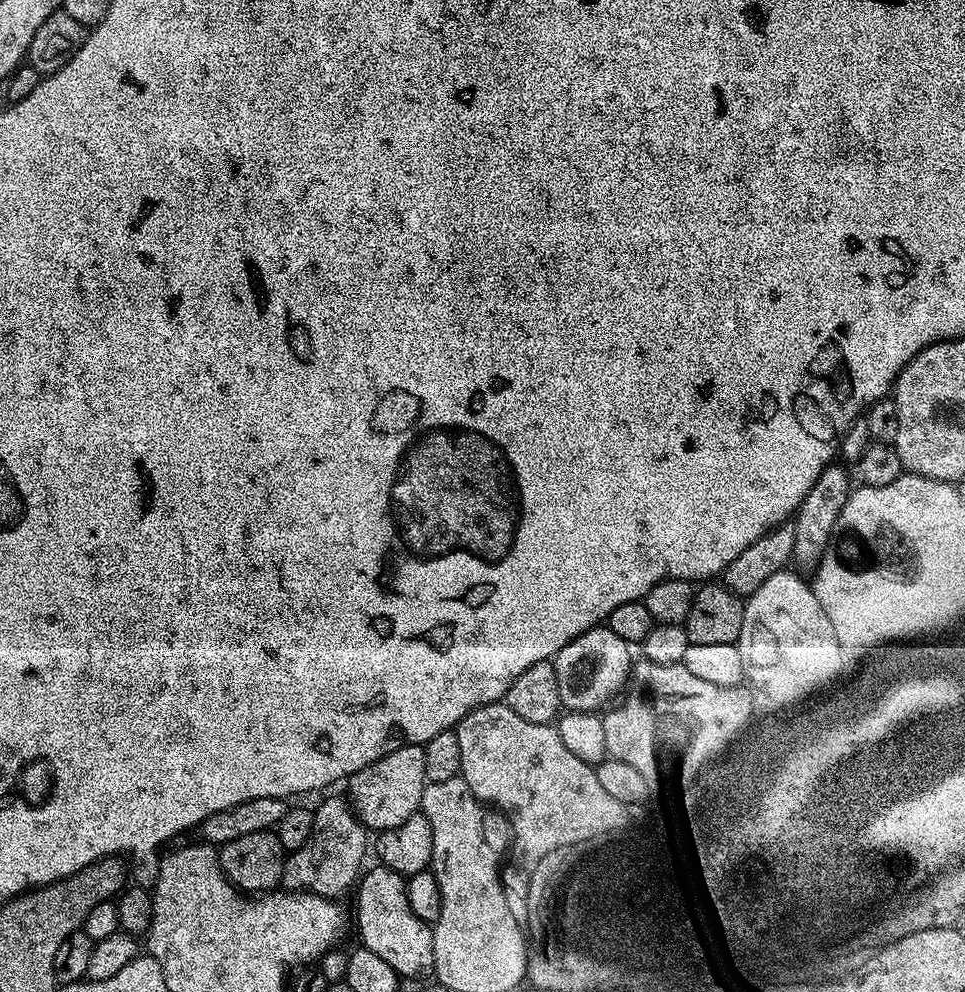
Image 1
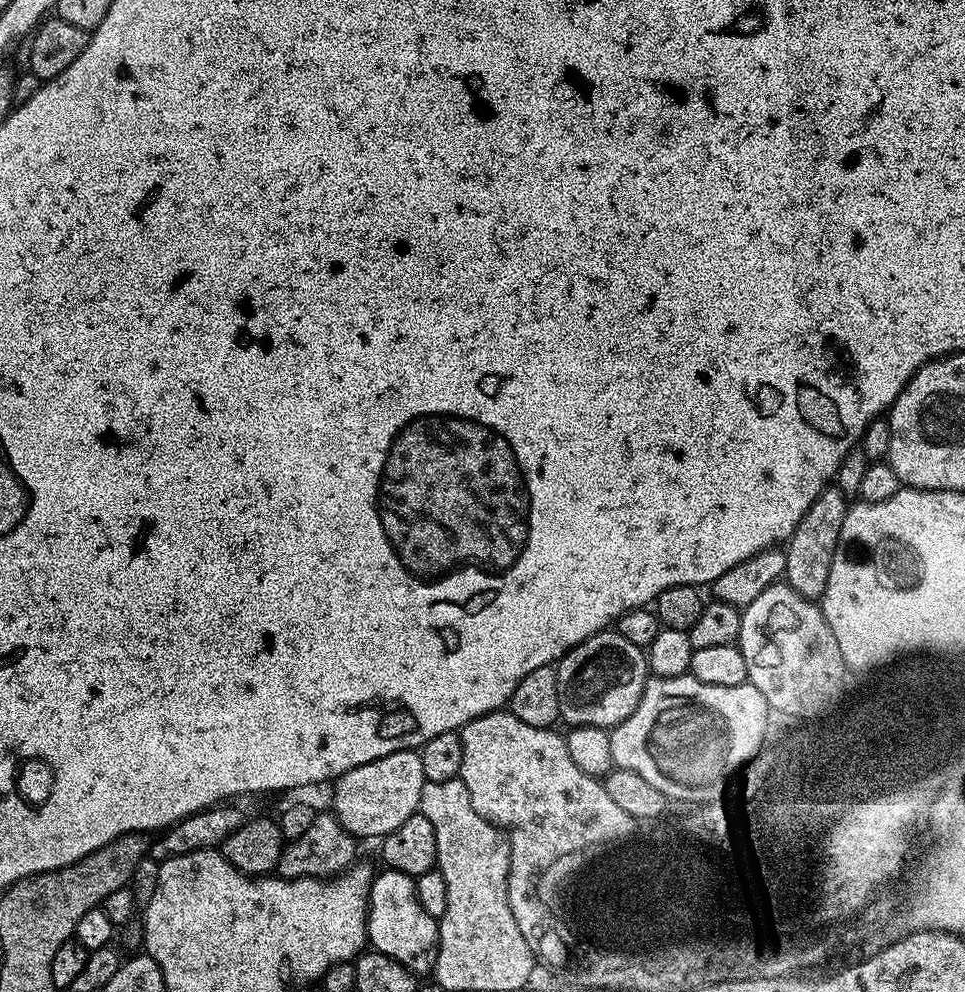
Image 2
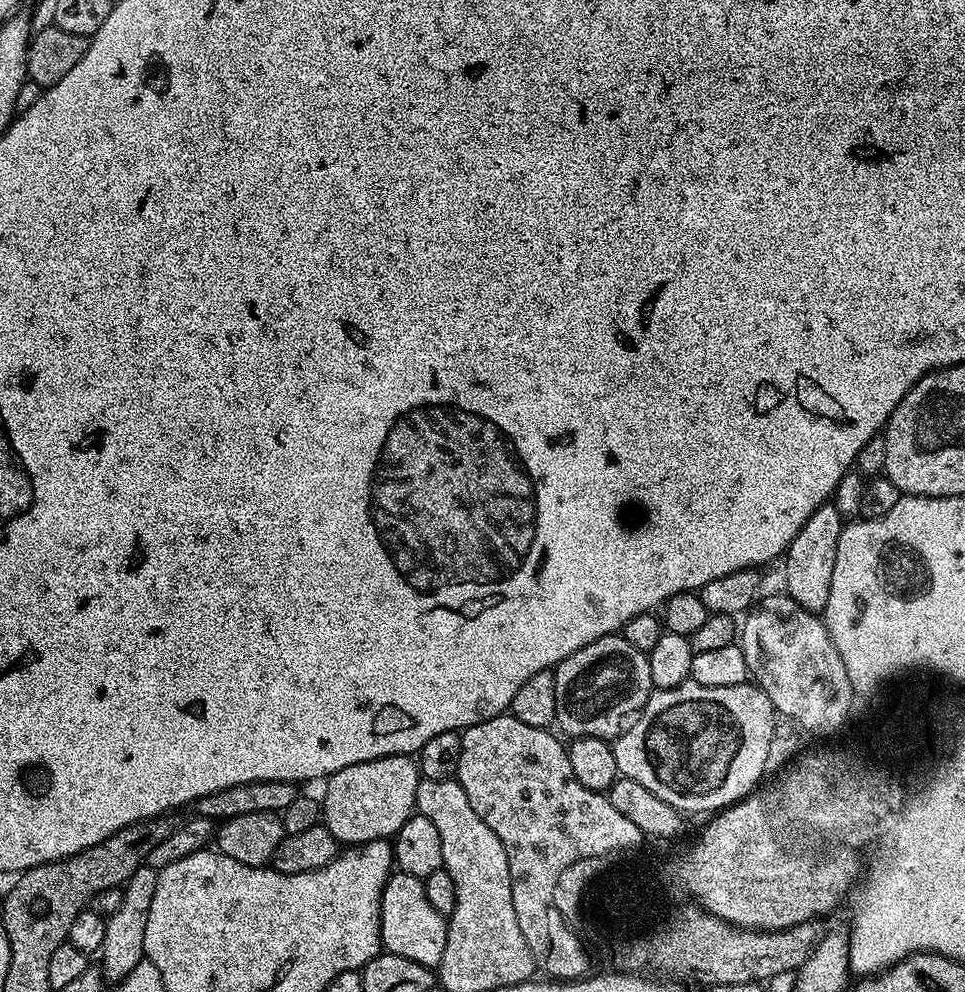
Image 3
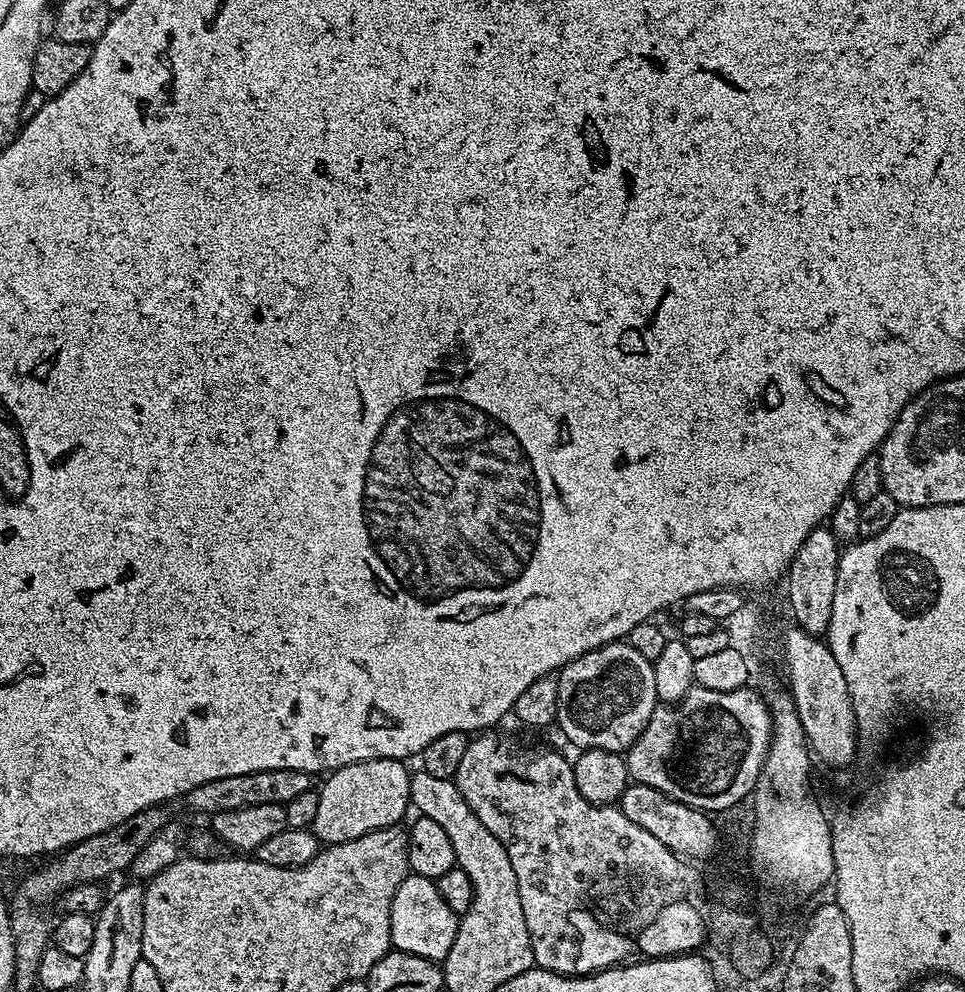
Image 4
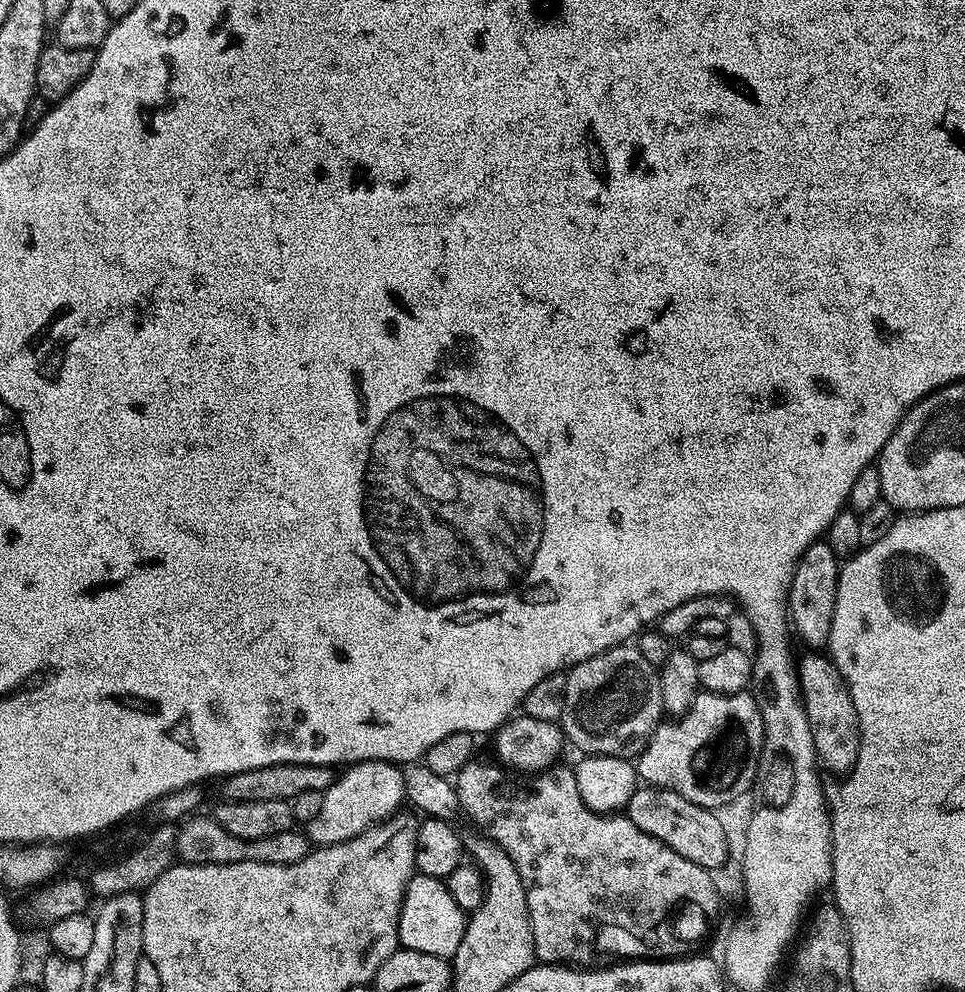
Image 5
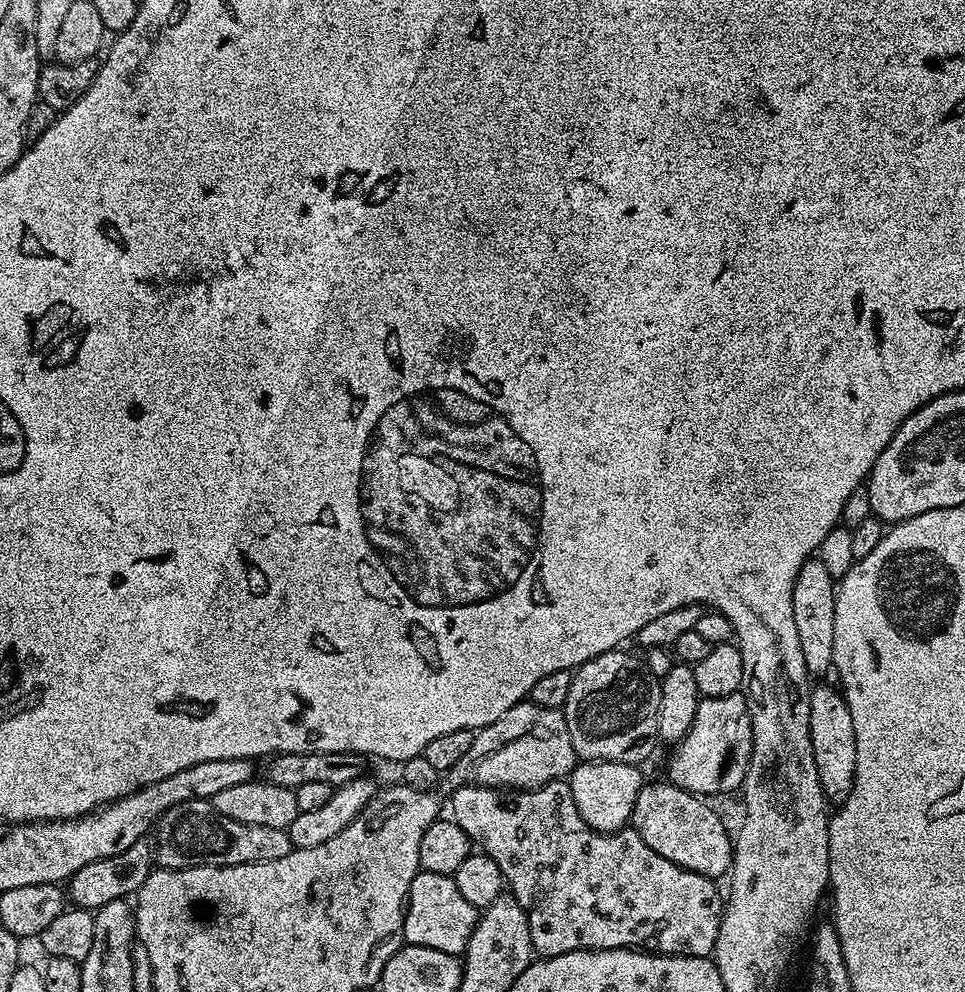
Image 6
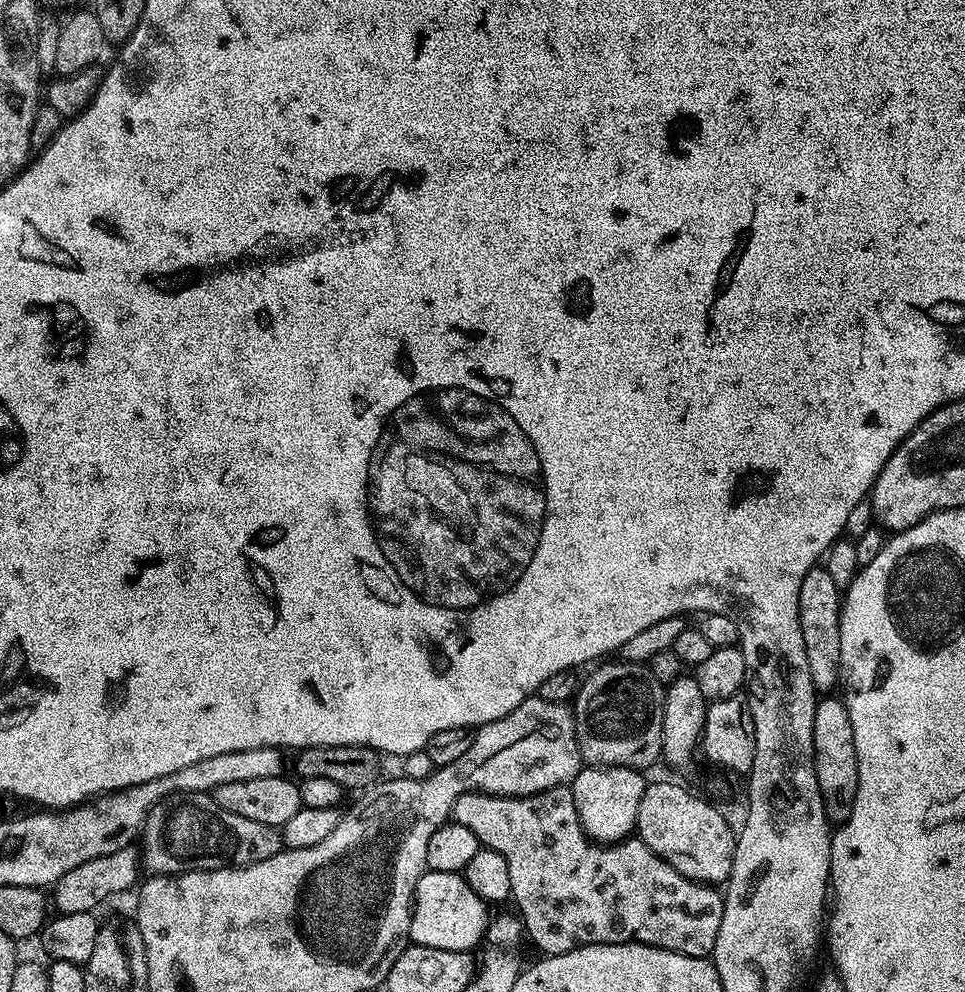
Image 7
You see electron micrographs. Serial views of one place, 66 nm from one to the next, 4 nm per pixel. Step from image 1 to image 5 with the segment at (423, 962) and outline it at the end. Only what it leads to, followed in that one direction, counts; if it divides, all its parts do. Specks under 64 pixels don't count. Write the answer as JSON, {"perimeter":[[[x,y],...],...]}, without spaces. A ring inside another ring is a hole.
{"perimeter":[[[413,875],[406,886],[406,894],[400,911],[400,942],[410,950],[422,950],[422,954],[434,954],[451,958],[462,942],[466,913],[454,902],[447,883],[439,876]]]}

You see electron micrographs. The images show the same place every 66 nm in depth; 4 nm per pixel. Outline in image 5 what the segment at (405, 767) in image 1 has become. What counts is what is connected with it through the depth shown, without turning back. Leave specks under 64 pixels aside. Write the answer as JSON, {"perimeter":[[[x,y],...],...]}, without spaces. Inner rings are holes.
{"perimeter":[[[365,760],[341,771],[334,783],[324,791],[322,810],[306,826],[306,835],[309,841],[316,846],[346,842],[350,838],[362,834],[370,825],[393,815],[404,803],[403,771],[397,765],[386,760]]]}

